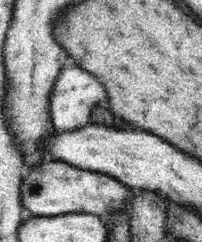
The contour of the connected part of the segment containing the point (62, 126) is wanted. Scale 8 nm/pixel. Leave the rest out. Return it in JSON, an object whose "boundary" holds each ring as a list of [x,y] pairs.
{"boundary":[[[80,67],[65,68],[55,78],[51,92],[49,92],[48,105],[49,120],[57,132],[66,132],[79,128],[87,122],[98,122],[109,126],[121,126],[122,121],[117,119],[107,107],[105,88],[89,72]]]}

